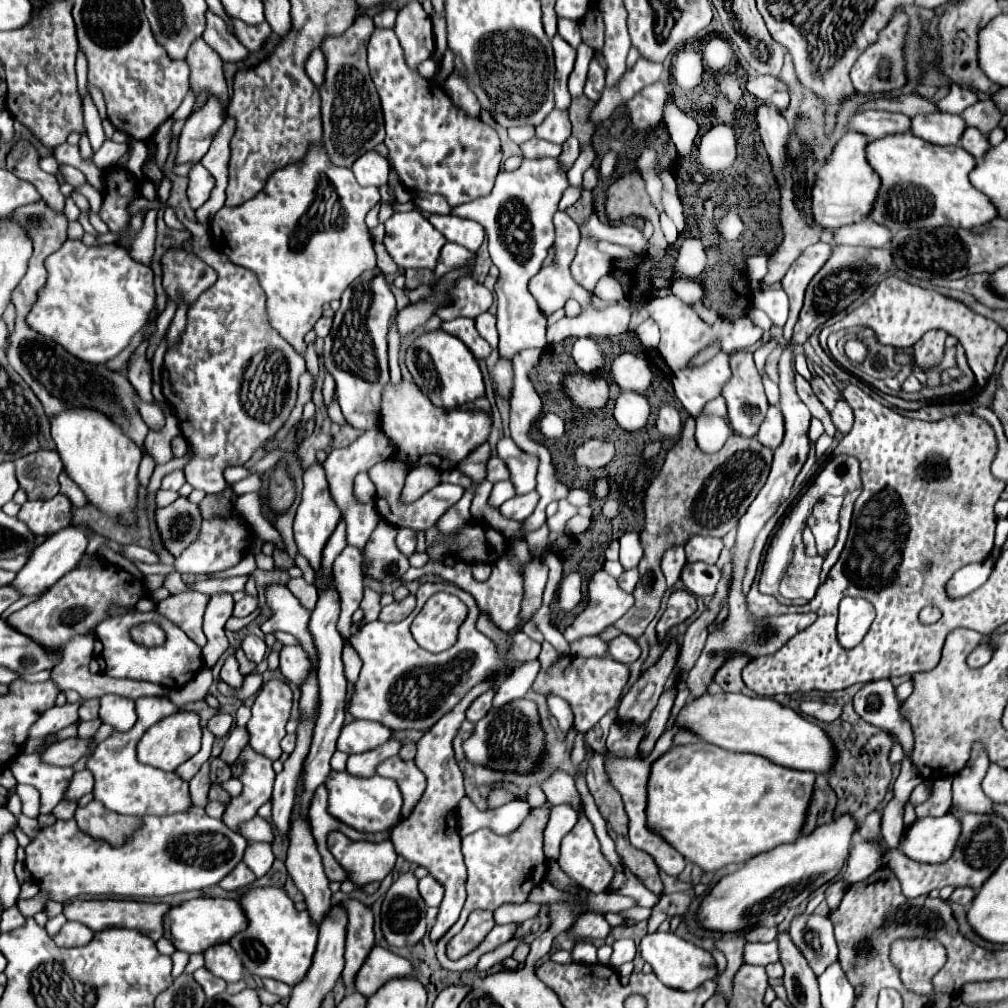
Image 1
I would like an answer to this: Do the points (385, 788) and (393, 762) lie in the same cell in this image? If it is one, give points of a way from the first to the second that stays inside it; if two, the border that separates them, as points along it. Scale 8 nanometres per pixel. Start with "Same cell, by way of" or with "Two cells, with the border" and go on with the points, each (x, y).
Two cells, with the border (377, 774), (380, 777), (393, 779), (398, 784), (401, 794), (404, 798), (402, 819)

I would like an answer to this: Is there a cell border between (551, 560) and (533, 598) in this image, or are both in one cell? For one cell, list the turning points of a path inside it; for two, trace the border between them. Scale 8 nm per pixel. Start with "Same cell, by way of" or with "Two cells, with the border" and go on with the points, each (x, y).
Two cells, with the border (543, 560), (543, 562), (548, 566), (548, 580), (543, 592), (543, 602)

